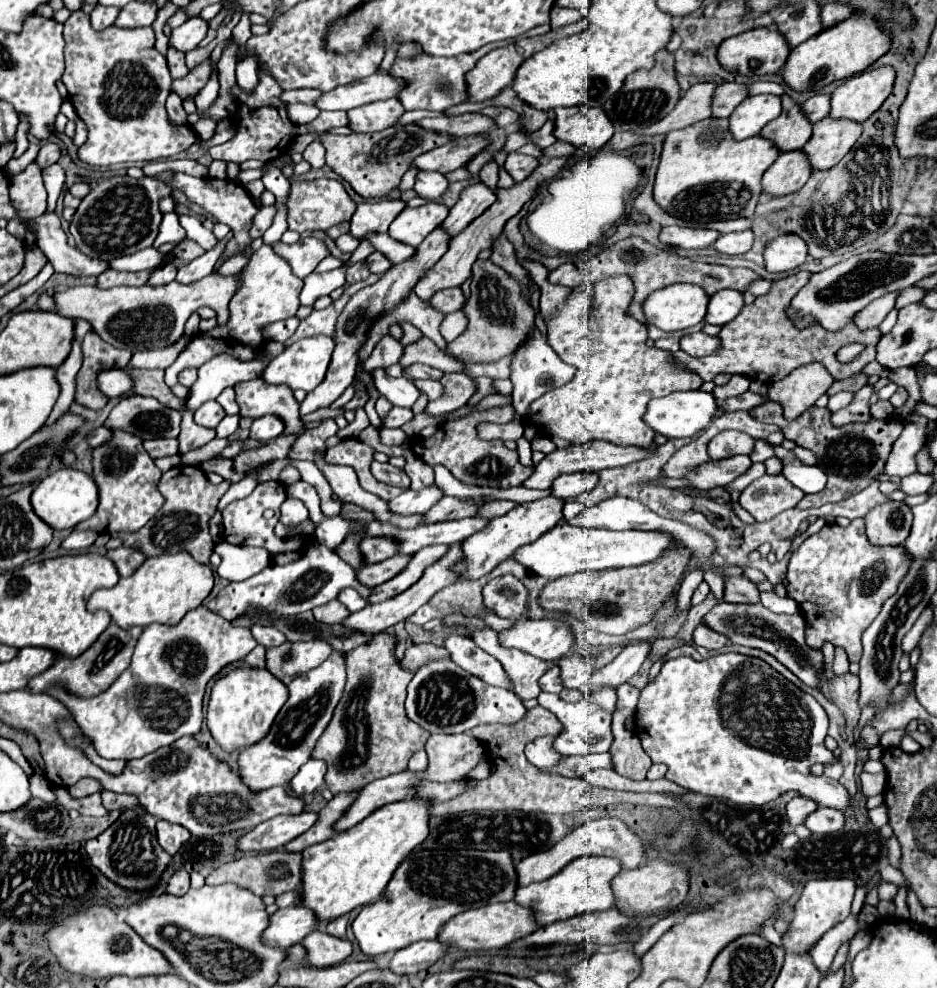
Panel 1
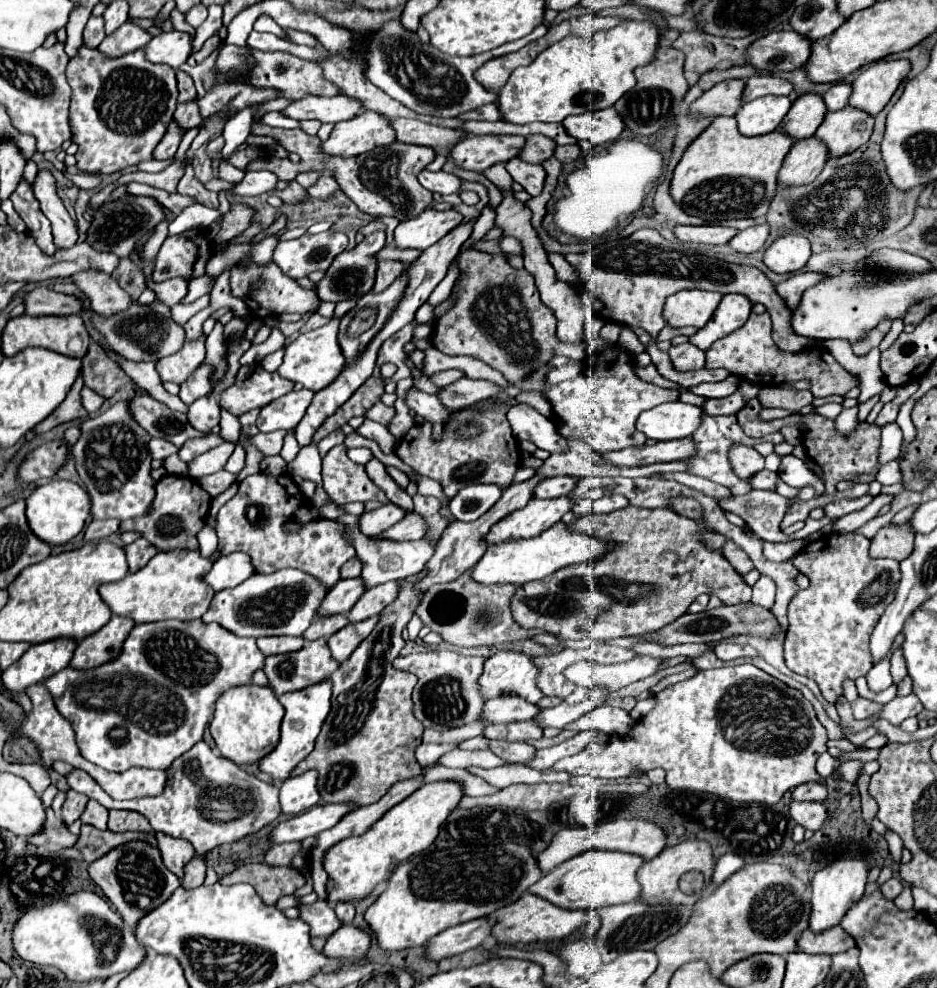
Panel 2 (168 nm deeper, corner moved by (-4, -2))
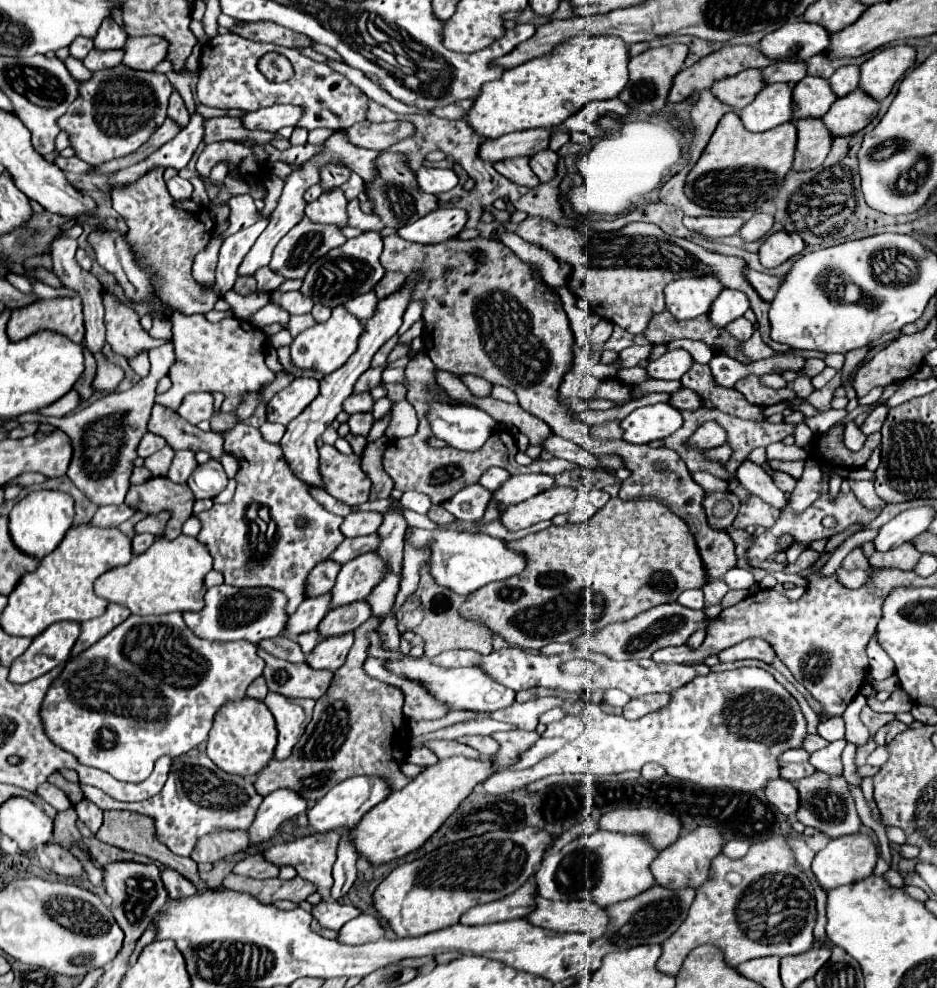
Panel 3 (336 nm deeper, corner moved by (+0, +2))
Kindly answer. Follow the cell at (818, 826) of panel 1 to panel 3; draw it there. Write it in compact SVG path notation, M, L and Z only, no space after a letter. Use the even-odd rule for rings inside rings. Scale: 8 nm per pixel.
M773 779L765 785L765 797L771 805L775 805L783 815L787 815L791 821L797 813L797 789L793 783L785 779Z

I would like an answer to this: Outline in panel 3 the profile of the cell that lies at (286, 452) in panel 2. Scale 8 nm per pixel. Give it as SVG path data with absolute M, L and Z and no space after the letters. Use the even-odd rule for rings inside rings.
M263 423L261 427L259 427L259 431L261 431L261 435L263 435L263 439L265 441L271 441L271 443L279 443L281 441L281 437L283 437L283 433L285 433L285 427L281 427L279 423Z

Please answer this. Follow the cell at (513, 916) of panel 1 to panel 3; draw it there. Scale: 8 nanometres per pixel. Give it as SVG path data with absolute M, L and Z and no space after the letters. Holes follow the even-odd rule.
M537 895L537 909L527 917L533 925L553 931L581 931L601 939L609 925L605 907L591 901L549 901Z

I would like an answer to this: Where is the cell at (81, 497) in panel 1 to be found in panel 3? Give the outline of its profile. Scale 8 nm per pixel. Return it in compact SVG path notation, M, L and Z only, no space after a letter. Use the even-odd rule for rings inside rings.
M35 491L9 511L9 537L21 553L35 559L49 555L73 525L73 499L63 491Z

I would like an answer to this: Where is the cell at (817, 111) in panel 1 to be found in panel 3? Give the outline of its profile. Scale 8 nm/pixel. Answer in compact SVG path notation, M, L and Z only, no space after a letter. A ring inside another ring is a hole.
M845 65L845 67L839 67L831 79L831 89L835 91L837 97L845 97L847 93L851 93L853 89L859 87L859 65Z

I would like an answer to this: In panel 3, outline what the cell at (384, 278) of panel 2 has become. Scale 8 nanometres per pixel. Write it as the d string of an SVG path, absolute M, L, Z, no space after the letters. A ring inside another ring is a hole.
M387 273L379 283L377 283L377 289L375 289L375 295L379 299L385 299L393 293L397 293L405 283L405 277L401 277L399 273Z

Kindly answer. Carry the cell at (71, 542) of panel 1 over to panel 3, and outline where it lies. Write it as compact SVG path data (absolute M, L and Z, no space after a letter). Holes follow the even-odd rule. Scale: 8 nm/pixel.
M125 503L123 505L105 505L105 507L99 507L91 523L97 527L117 527L123 521L131 519L133 515L135 515L135 509Z

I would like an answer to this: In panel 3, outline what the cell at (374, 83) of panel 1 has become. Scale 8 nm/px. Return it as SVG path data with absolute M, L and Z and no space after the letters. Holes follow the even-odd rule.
M273 105L265 109L257 109L253 113L245 113L241 117L241 123L245 129L259 129L259 131L269 131L277 133L281 127L295 125L297 117L301 117L301 109L293 105Z

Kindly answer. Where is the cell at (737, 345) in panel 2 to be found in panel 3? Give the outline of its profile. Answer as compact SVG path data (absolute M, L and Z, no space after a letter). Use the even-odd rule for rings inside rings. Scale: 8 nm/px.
M741 317L737 321L731 321L725 329L739 341L747 341L751 337L751 333L753 333L753 325L745 317Z

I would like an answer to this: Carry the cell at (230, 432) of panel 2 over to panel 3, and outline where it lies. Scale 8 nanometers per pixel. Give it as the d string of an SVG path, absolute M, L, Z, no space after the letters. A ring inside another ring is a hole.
M235 425L223 433L225 451L237 459L237 491L231 503L213 505L209 511L197 513L201 531L197 541L209 547L213 569L221 571L227 585L233 587L269 587L285 593L285 613L293 613L303 601L305 577L313 565L325 561L329 553L345 539L341 537L341 517L317 503L309 491L297 481L285 463L281 445L267 443L259 429L251 425ZM305 517L309 525L297 529L295 519Z

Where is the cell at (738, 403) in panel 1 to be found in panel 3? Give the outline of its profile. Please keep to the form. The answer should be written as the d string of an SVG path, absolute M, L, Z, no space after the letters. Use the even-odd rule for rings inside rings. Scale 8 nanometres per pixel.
M681 387L679 391L671 393L669 405L677 405L679 411L699 409L699 407L701 407L701 397L699 397L695 391L691 391L691 389L687 389L687 387Z

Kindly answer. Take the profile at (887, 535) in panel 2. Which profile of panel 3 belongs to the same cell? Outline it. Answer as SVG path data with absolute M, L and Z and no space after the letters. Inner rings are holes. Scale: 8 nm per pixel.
M905 543L897 549L891 549L889 553L873 553L873 557L869 559L869 565L875 569L901 569L901 571L913 571L913 567L917 565L921 553L917 553L917 549L913 549L911 543Z

